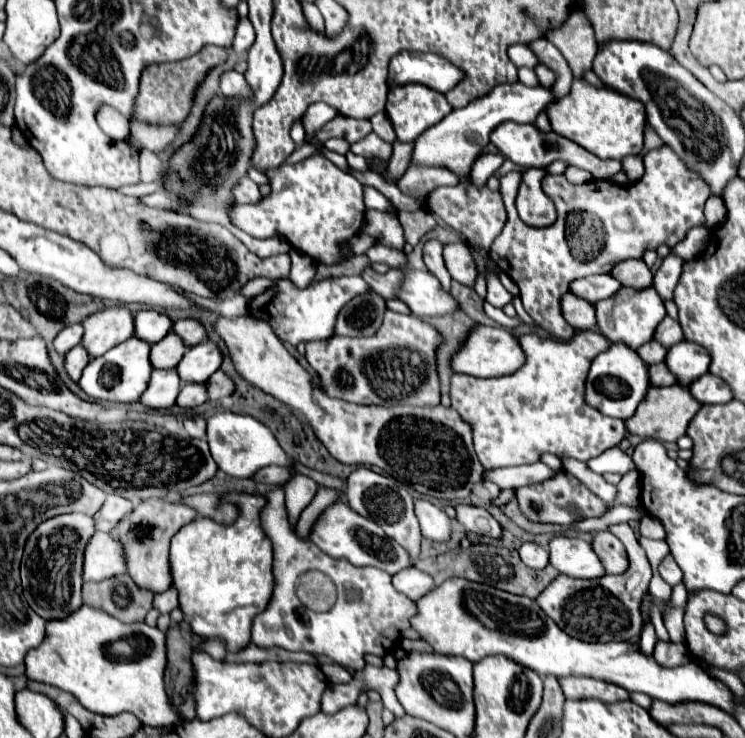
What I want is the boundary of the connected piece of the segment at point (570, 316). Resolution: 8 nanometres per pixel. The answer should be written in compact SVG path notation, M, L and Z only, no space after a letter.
M566 293L562 297L562 313L564 313L566 321L570 321L570 325L576 329L592 329L596 325L594 303L586 301L574 293Z

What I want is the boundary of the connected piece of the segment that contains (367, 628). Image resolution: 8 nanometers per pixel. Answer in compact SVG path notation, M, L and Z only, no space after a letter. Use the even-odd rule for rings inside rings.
M282 487L270 491L266 499L268 505L266 509L262 509L260 521L264 533L274 543L276 589L266 611L254 617L251 642L256 647L282 647L288 651L308 651L316 655L326 655L342 667L360 671L366 665L366 653L384 657L402 639L422 639L410 625L410 619L418 613L416 603L392 587L388 573L382 573L374 567L356 567L346 559L332 559L310 539L298 537L296 529L288 521ZM310 569L318 569L334 577L338 599L334 607L326 613L306 609L296 595L298 577Z

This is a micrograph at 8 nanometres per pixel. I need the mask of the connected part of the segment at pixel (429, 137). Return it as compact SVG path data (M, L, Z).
M504 83L494 87L494 91L478 101L472 101L464 109L452 109L450 115L446 115L440 123L426 129L416 141L414 141L414 157L412 163L416 165L428 165L428 167L448 167L456 175L460 175L462 183L468 183L468 173L484 145L488 145L490 133L502 123L502 121L514 121L514 123L534 123L538 113L546 107L556 103L556 97L552 89L548 87L526 87L522 83Z

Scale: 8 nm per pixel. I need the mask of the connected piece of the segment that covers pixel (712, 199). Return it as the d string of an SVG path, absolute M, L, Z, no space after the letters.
M711 195L705 203L704 215L710 228L717 228L726 220L726 207L721 197Z

